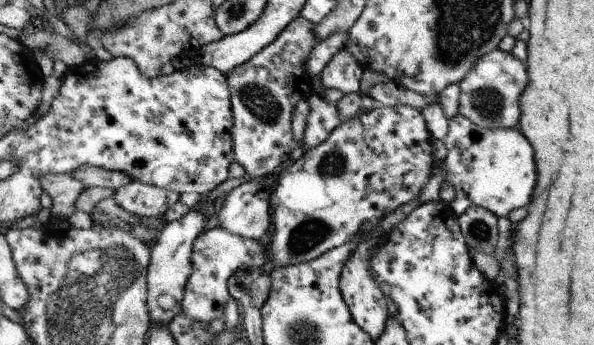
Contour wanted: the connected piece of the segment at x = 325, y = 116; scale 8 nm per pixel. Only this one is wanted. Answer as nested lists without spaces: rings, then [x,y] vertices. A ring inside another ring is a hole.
[[[311,92],[308,105],[310,105],[310,111],[300,142],[302,152],[322,144],[331,135],[331,132],[342,123],[339,106],[334,102],[324,100],[320,93]]]

